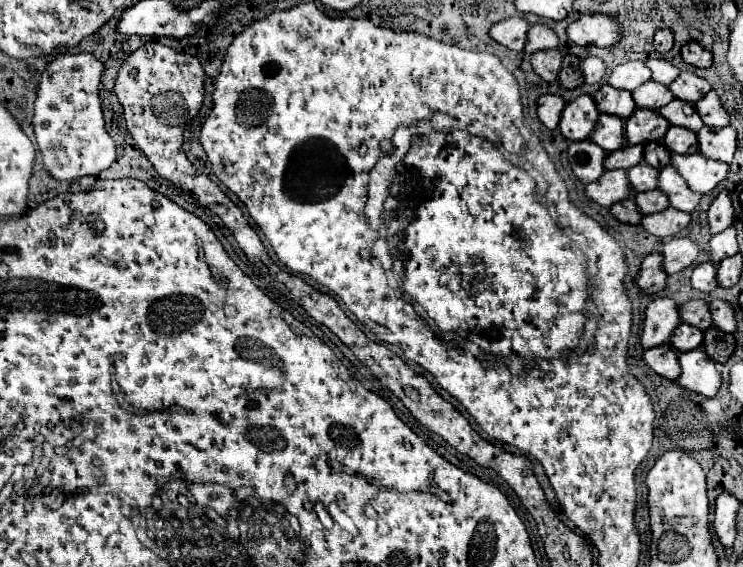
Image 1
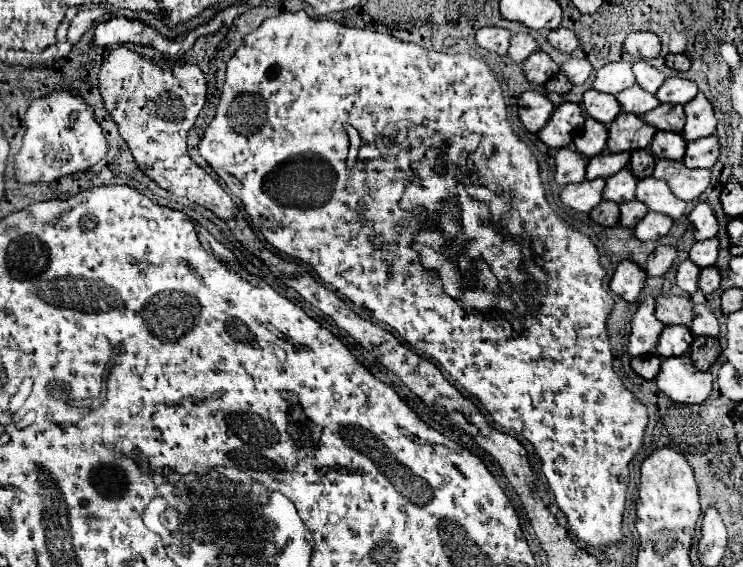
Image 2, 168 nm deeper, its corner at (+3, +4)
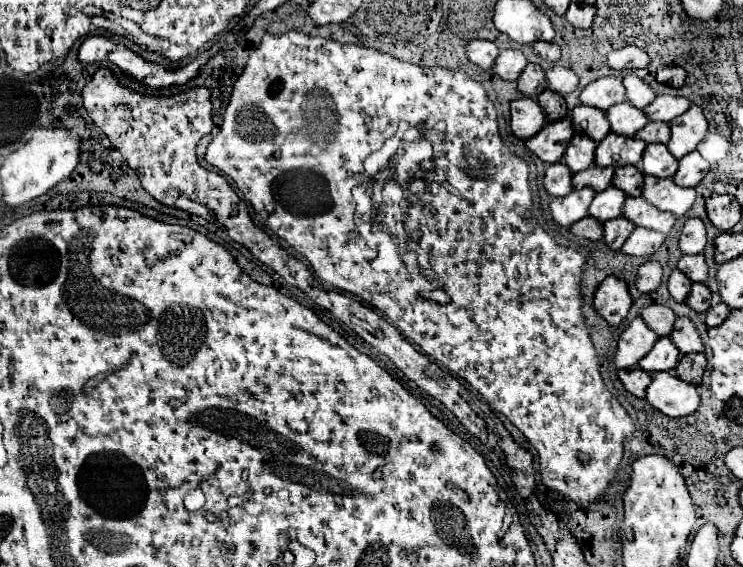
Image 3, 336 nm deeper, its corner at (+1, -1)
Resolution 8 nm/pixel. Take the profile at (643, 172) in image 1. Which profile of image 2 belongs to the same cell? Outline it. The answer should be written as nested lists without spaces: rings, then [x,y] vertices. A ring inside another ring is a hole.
[[[624,168],[622,172],[618,172],[606,180],[602,196],[604,196],[604,200],[616,202],[616,204],[630,202],[630,200],[634,200],[636,184],[638,184],[638,180],[634,180],[634,176],[630,176],[630,172],[626,172],[626,168]]]

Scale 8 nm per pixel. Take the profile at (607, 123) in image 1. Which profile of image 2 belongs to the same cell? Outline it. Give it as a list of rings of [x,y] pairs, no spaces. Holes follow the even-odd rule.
[[[586,118],[582,132],[574,138],[574,148],[586,158],[600,154],[606,148],[606,126]]]

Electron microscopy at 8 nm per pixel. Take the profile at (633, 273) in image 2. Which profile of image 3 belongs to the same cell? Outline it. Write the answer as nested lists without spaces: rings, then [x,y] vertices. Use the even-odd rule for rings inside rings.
[[[616,275],[606,277],[594,293],[594,307],[610,325],[620,325],[626,319],[630,305],[632,297],[628,283]]]

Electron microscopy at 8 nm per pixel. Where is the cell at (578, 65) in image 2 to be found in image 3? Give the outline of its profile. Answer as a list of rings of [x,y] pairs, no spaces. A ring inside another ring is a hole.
[[[554,65],[552,69],[546,71],[546,79],[548,79],[548,87],[560,95],[568,95],[572,91],[576,91],[580,79],[574,71],[564,69],[560,65]]]

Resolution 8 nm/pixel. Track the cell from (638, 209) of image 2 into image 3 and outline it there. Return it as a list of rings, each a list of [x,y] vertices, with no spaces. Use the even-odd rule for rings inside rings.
[[[616,217],[612,221],[606,221],[604,223],[604,241],[610,249],[618,251],[624,241],[628,239],[628,235],[632,233],[636,225],[632,225],[632,221],[624,221],[624,217]]]

